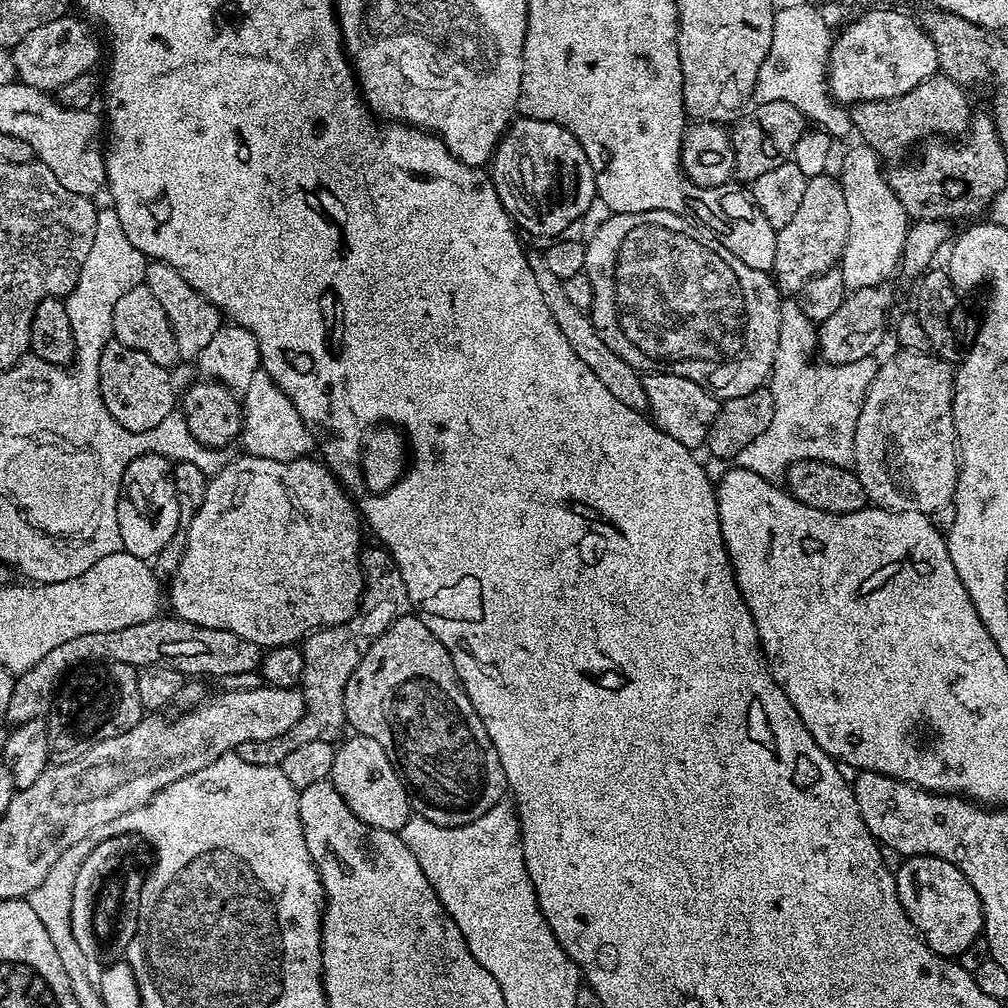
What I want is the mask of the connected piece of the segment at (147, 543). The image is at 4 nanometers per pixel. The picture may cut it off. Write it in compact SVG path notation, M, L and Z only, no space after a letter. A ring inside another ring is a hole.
M146 455L134 458L126 468L117 504L118 529L121 534L123 551L151 561L162 550L162 546L166 546L166 542L170 542L170 538L174 538L174 534L181 531L178 494L174 490L174 478L172 477L173 467L173 461L164 456Z

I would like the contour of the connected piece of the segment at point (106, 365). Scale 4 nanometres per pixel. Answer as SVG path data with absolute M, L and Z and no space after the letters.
M113 338L102 350L100 359L102 402L106 402L106 410L110 410L118 426L132 431L151 430L177 407L178 392L172 389L172 375L158 362L150 362L142 350L130 350L130 346Z

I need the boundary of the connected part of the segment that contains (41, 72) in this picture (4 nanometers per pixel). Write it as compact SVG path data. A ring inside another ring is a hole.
M69 14L54 22L46 22L46 26L38 26L38 30L30 30L30 34L26 34L26 38L11 49L19 83L52 94L66 82L78 78L78 74L92 72L99 60L101 63L101 37L92 33L93 25L87 19L75 20L74 16Z

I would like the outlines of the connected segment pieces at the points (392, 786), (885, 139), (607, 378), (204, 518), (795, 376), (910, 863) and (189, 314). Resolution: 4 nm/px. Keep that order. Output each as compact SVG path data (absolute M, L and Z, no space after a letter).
M349 735L337 747L330 779L334 790L342 794L342 802L346 802L346 806L350 806L350 810L366 822L366 826L398 834L402 826L406 826L409 816L413 815L412 801L404 781L396 773L386 750L382 750L374 738Z
M937 74L898 98L867 100L855 105L850 112L852 126L858 136L860 132L859 139L863 143L879 152L881 157L888 158L892 148L900 152L911 144L919 145L925 138L956 138L967 133L974 115L974 109L968 105L968 96L969 93L950 77Z
M529 255L528 265L532 267L532 273L538 282L538 290L542 290L542 298L546 298L546 306L550 306L550 314L554 314L554 322L558 322L558 330L562 330L562 334L566 334L566 342L570 342L570 346L574 346L578 358L582 358L582 362L586 362L586 366L590 366L590 370L594 370L594 374L598 374L602 386L606 386L606 390L610 390L610 394L614 394L614 398L618 398L618 402L626 402L626 406L647 413L648 399L641 373L637 372L635 368L631 368L626 362L622 362L622 358L618 358L618 354L614 354L614 350L610 346L606 346L606 342L602 342L591 315L570 303L569 298L566 298L564 281L558 278L558 274L553 274L548 269L543 255Z
M240 454L237 460L229 459L225 463L223 470L217 472L215 476L209 479L206 486L206 498L202 502L202 506L198 506L198 514L194 514L194 518L190 522L190 526L186 530L188 533L188 541L186 542L186 550L184 551L184 557L182 562L178 562L178 570L172 573L170 577L170 583L172 583L172 589L167 589L166 600L172 603L171 611L179 618L179 620L185 620L190 622L194 626L206 626L207 628L213 628L214 630L230 630L230 634L238 634L242 638L246 638L246 642L256 644L262 650L270 648L277 648L283 644L299 645L303 641L304 637L309 635L313 630L317 628L333 628L339 624L345 624L349 618L360 607L360 597L364 594L364 571L360 568L360 553L362 551L362 543L360 544L360 528L362 529L362 517L358 511L357 505L350 499L349 493L344 491L344 487L340 485L340 481L333 476L332 471L328 469L327 464L321 462L316 458L305 458L292 461L270 461L267 458L258 458L247 454Z
M785 299L780 306L778 350L770 377L774 419L750 446L738 450L735 467L754 470L754 474L775 481L787 473L788 465L799 460L821 460L843 468L853 463L854 430L877 365L871 359L849 364L812 364L812 352L814 356L817 348L817 325L806 318L795 299Z
M910 856L895 869L898 902L912 919L912 924L937 956L959 958L970 942L981 939L984 930L984 907L966 874L943 858Z
M148 260L145 263L143 284L150 290L150 294L154 294L154 298L158 298L162 310L166 310L170 330L174 330L174 342L178 342L181 361L199 361L203 348L222 327L222 313L209 300L202 298L202 294L194 290L194 286L190 286L190 282L186 282L186 278L174 270L174 266L161 260Z

